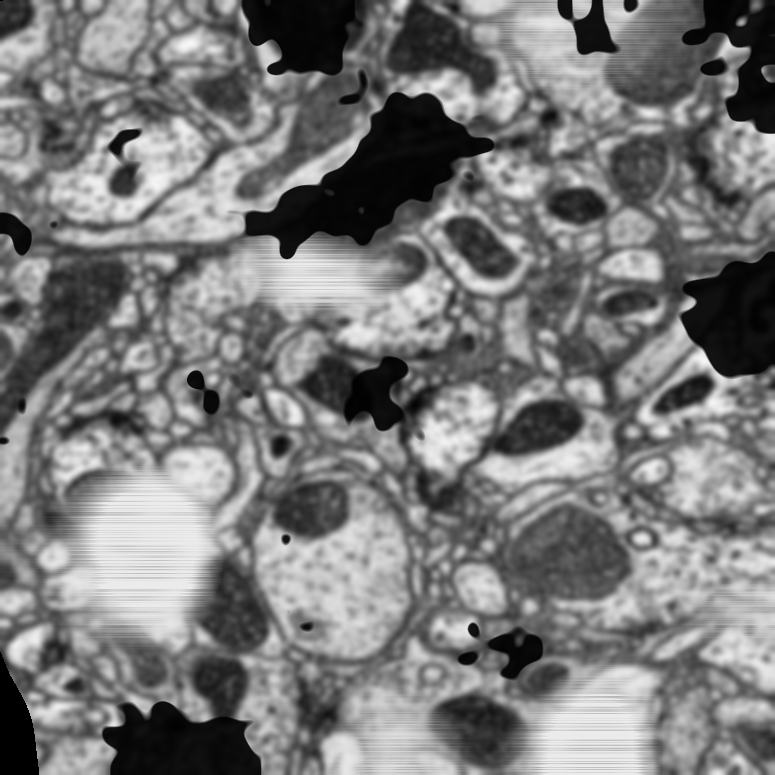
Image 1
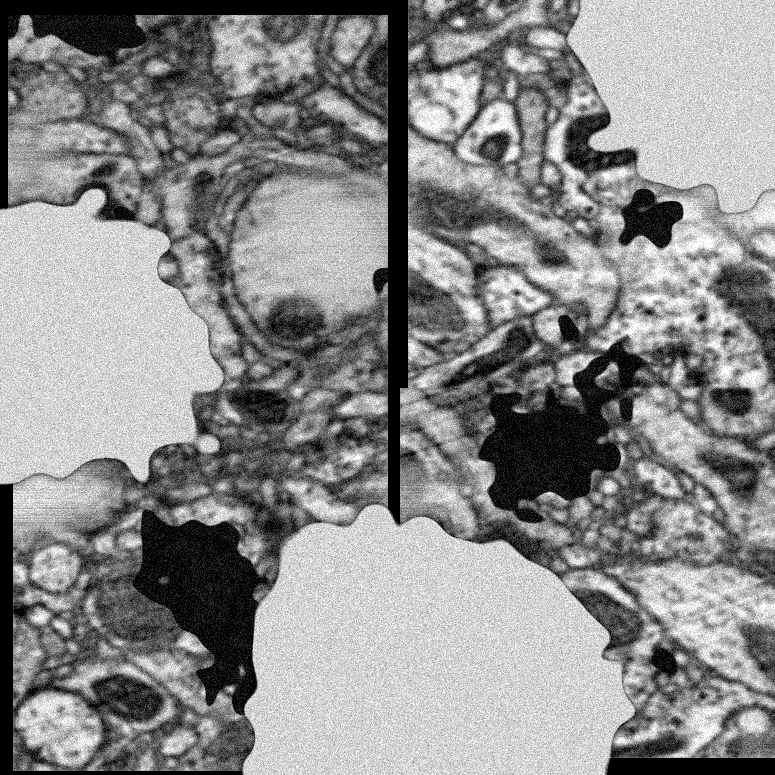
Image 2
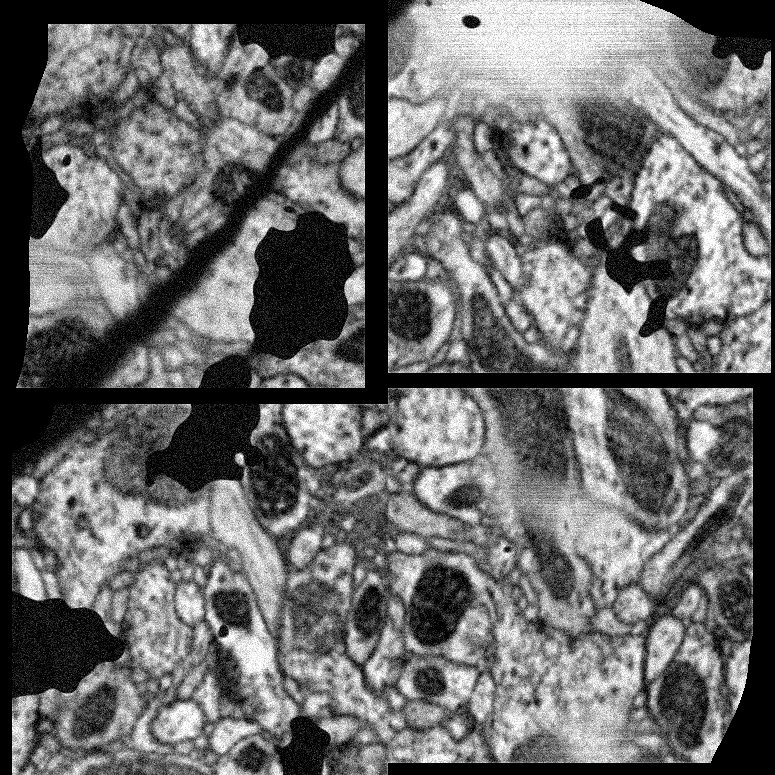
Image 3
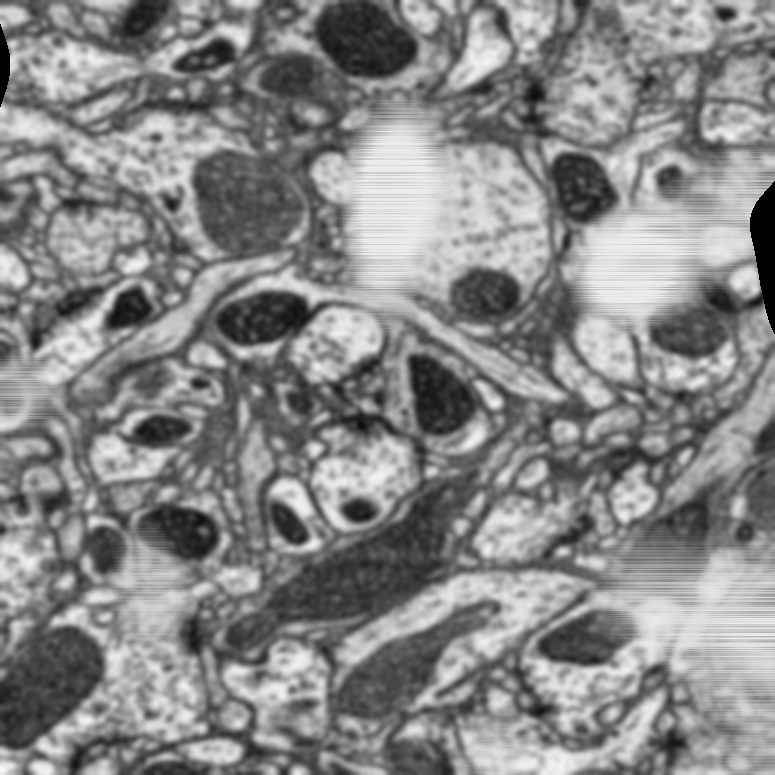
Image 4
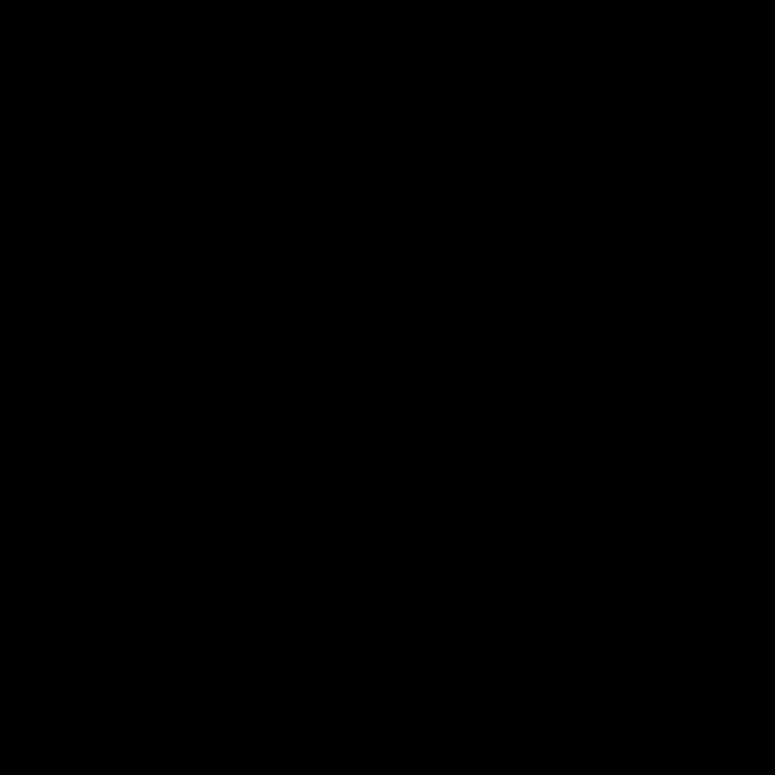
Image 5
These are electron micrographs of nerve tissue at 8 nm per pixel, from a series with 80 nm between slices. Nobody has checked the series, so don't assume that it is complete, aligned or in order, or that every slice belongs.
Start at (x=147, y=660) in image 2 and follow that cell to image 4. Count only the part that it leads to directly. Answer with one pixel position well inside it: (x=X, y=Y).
(x=161, y=338)

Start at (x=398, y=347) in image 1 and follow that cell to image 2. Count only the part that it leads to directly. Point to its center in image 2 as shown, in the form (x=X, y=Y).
(x=441, y=103)

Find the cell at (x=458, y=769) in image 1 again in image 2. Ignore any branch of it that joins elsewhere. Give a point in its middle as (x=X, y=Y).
(x=353, y=33)

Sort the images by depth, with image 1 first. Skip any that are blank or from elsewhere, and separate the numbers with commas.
1, 4, 3, 2

